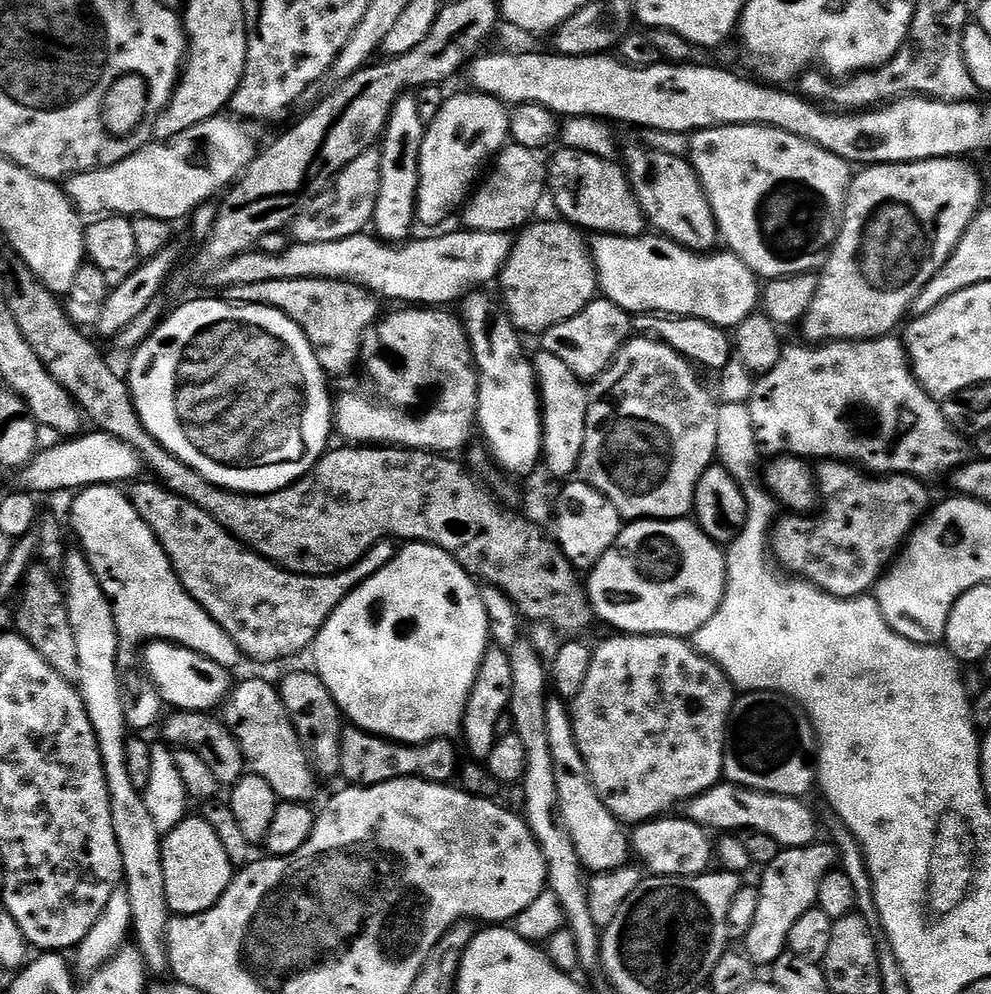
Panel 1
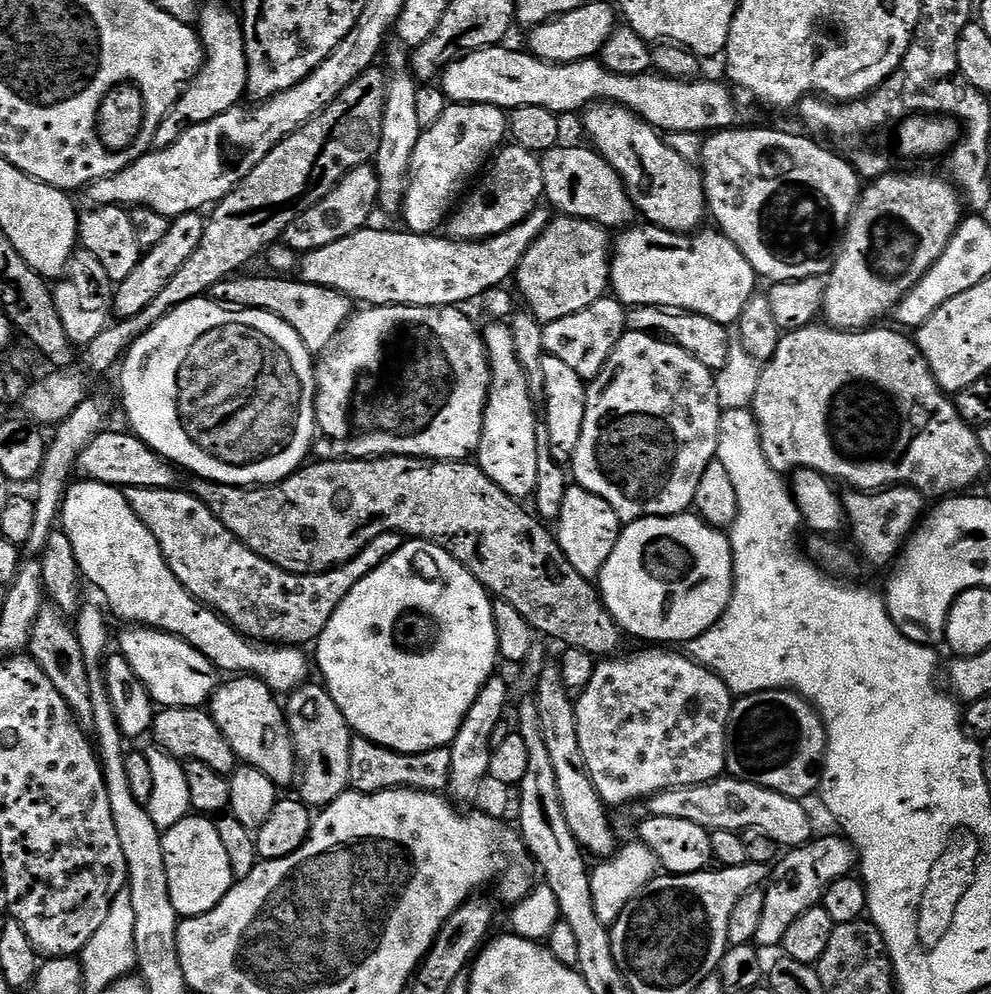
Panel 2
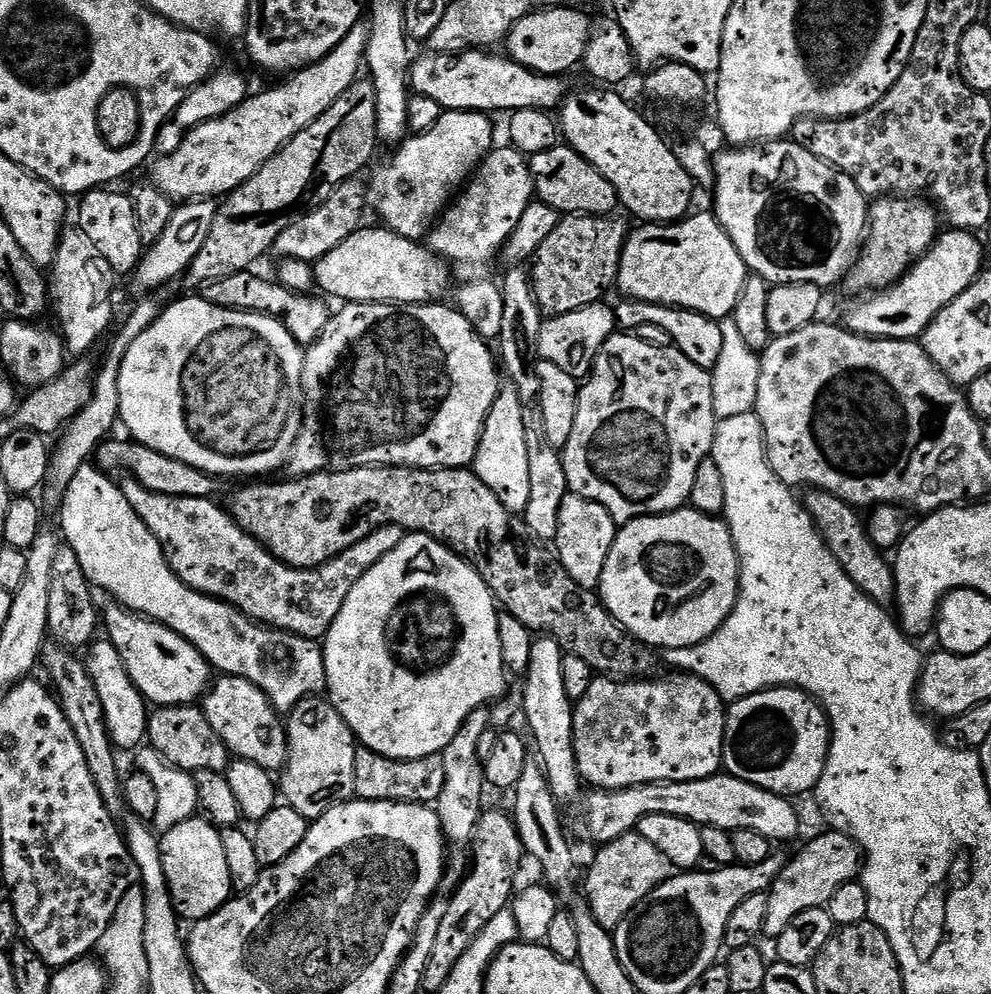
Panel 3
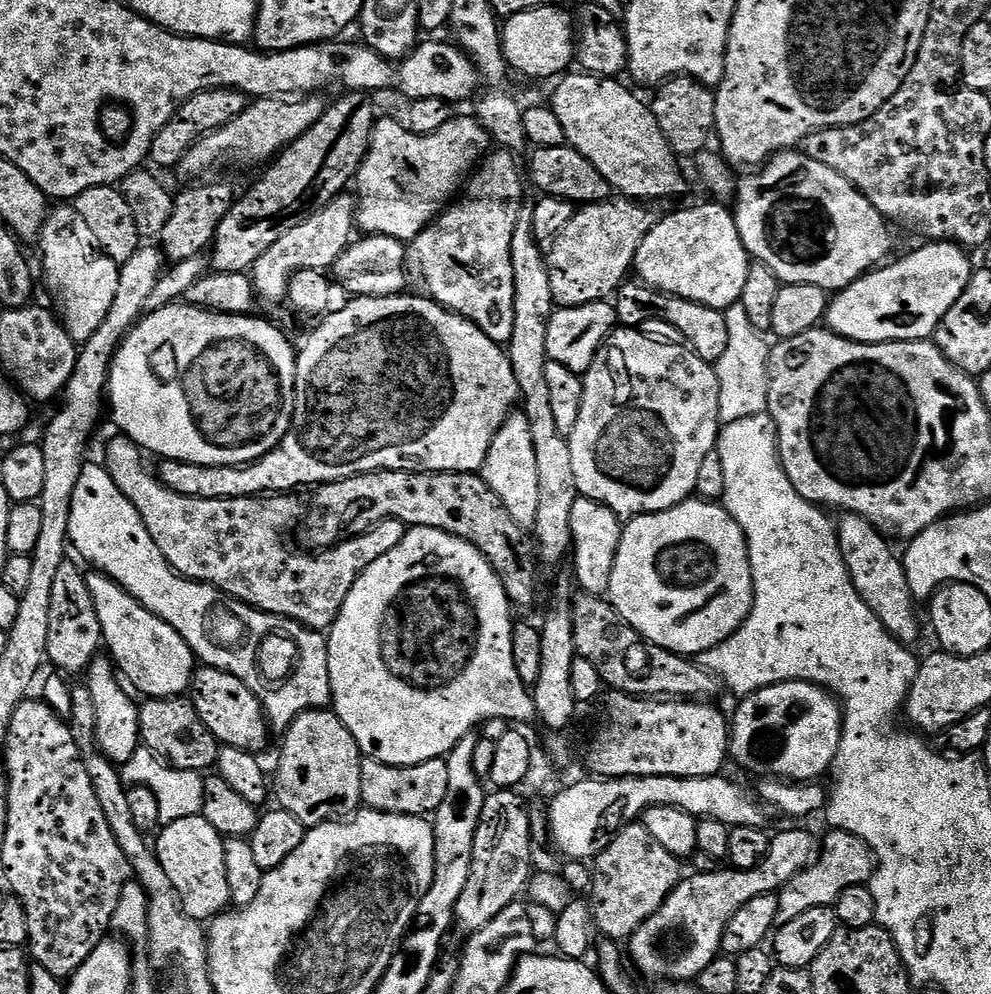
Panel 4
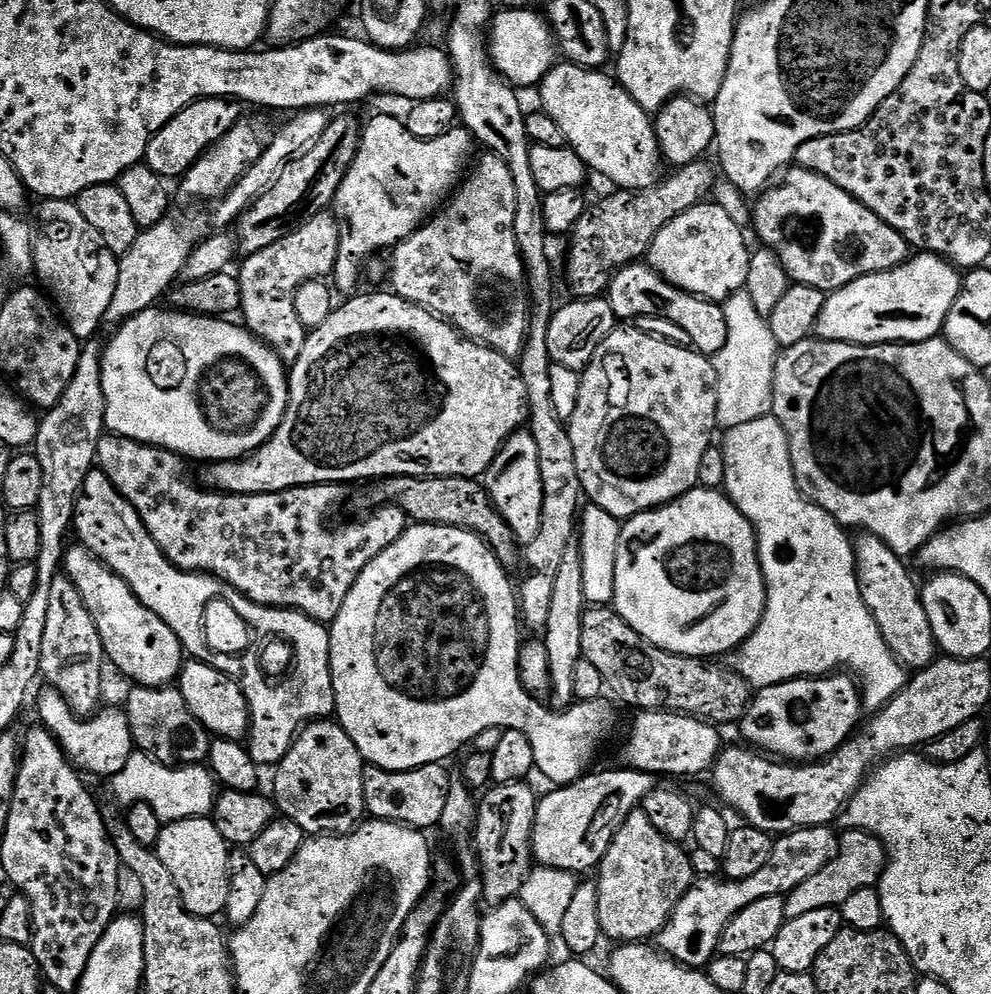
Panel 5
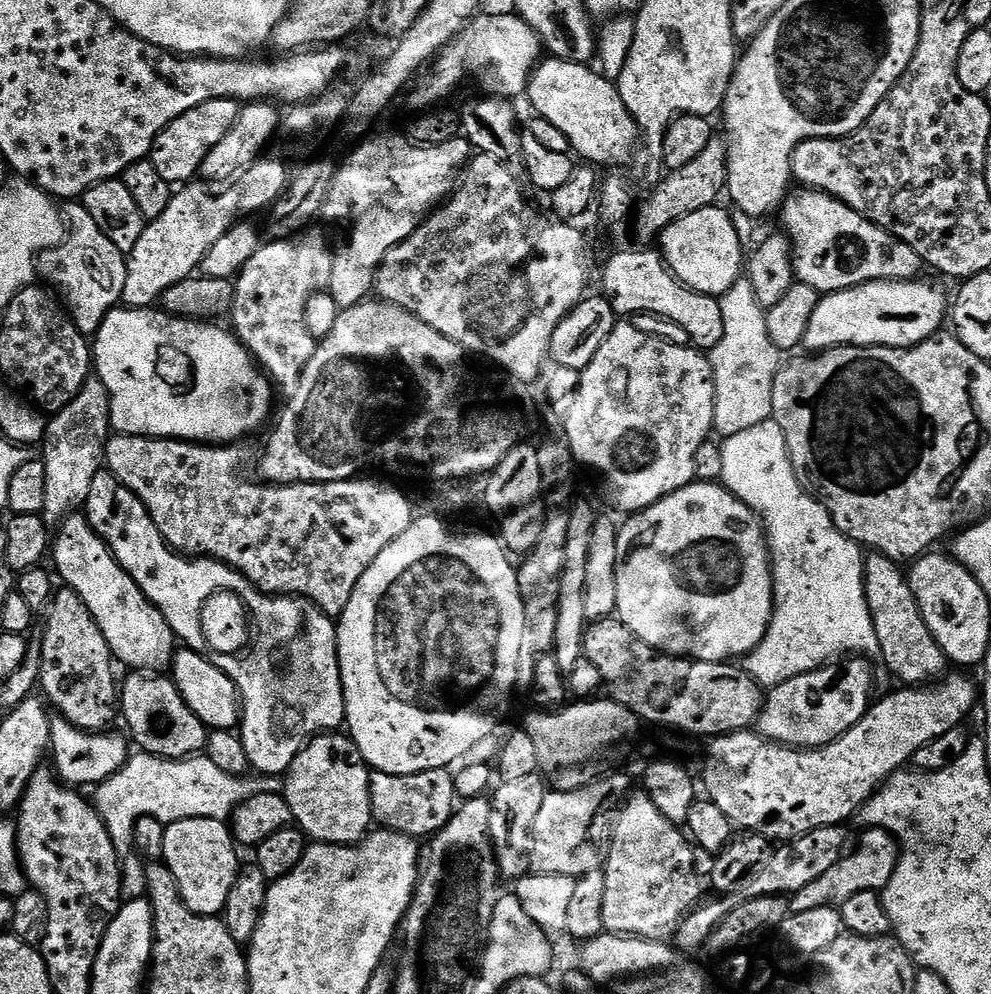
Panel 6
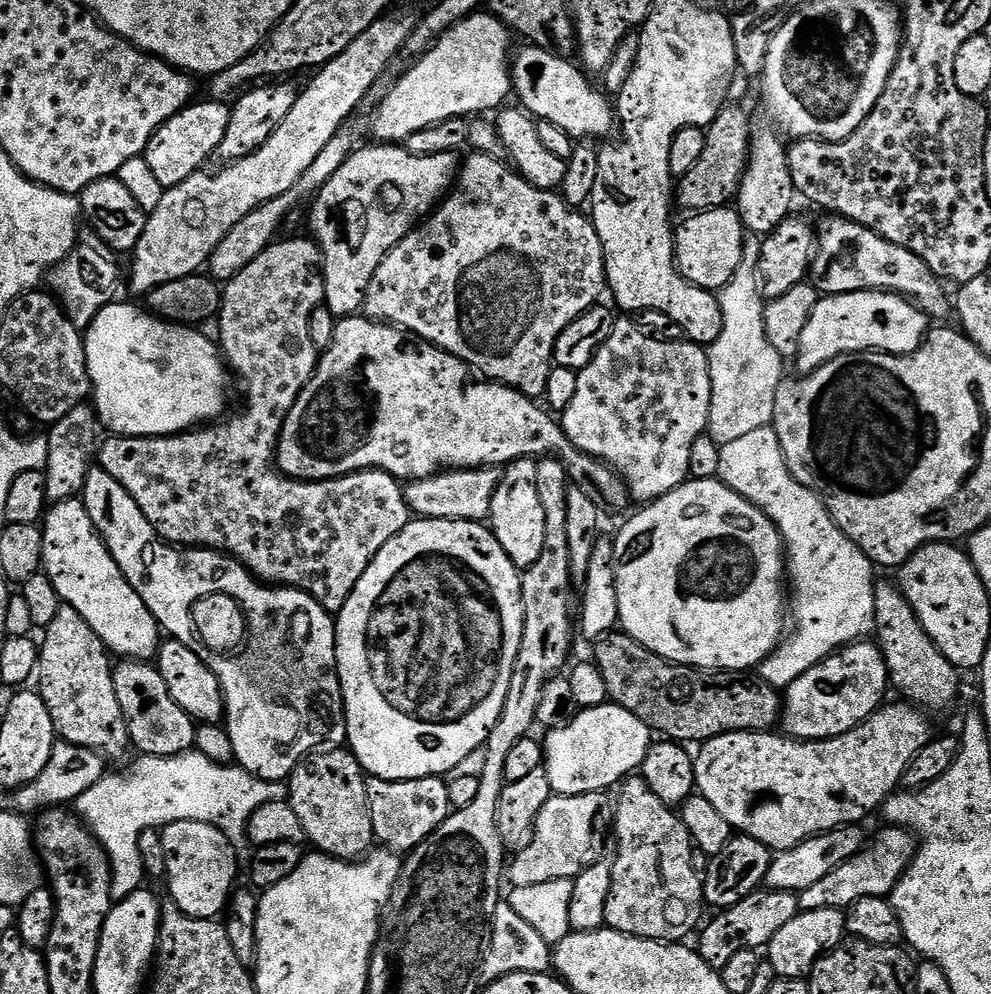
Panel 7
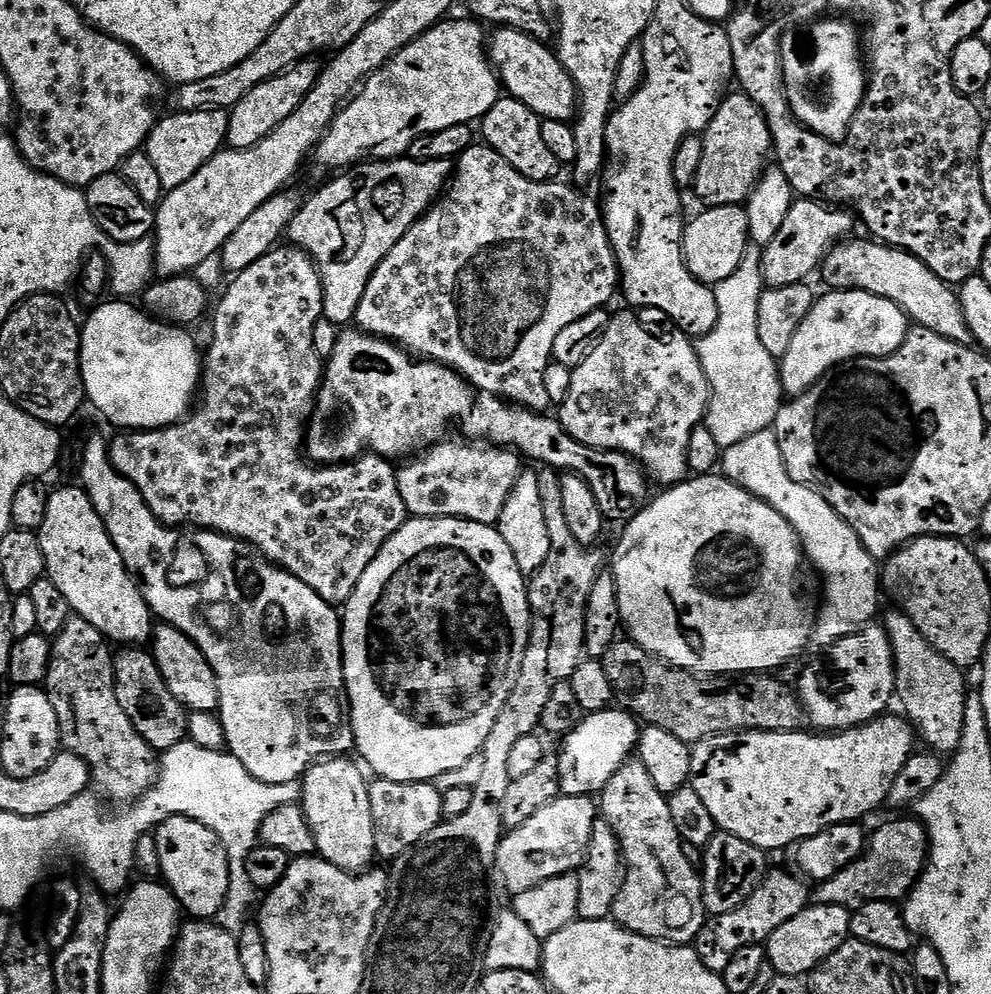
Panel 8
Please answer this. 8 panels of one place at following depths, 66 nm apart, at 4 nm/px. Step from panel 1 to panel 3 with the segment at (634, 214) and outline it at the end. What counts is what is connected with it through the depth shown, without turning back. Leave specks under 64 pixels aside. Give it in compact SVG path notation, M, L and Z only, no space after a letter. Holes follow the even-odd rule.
M557 146L546 150L542 154L534 154L530 157L532 175L534 177L534 192L539 199L545 200L550 206L554 206L561 214L579 214L581 216L608 216L615 208L618 208L616 188L598 169L586 158L582 158L570 146Z

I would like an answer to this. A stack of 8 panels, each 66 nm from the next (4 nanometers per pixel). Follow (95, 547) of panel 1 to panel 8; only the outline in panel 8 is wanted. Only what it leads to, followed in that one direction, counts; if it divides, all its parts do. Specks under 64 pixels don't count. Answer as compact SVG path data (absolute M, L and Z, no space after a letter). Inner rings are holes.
M92 436L85 442L84 453L80 456L81 481L79 480L79 483L86 489L90 502L94 502L94 510L98 510L118 554L122 554L122 562L128 567L128 572L138 581L140 593L148 603L148 609L153 617L159 618L165 624L171 624L173 628L177 628L182 634L190 637L198 646L198 650L202 650L206 662L210 662L218 682L220 695L218 715L224 727L226 748L230 755L238 758L238 762L246 766L250 775L261 780L263 784L285 784L299 781L305 770L317 760L351 753L356 739L352 733L352 709L348 706L348 688L344 685L341 613L333 605L327 604L318 594L314 594L314 590L310 590L306 582L294 578L283 568L277 568L269 560L265 560L259 552L253 549L252 545L244 540L235 540L233 536L223 536L221 532L177 530L167 524L161 524L160 519L146 506L142 494L138 494L138 490L125 476L118 474L118 470L108 456L109 447L109 441L103 440L100 436Z

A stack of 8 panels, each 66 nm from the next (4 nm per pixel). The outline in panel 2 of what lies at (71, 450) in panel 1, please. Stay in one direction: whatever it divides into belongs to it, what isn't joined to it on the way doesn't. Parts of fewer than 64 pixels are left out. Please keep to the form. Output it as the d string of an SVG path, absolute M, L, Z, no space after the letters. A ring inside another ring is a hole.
M105 430L86 446L77 456L75 467L86 480L97 480L110 484L113 488L145 488L146 490L166 490L176 488L178 469L170 460L165 460L146 442L142 442L131 431L111 432Z

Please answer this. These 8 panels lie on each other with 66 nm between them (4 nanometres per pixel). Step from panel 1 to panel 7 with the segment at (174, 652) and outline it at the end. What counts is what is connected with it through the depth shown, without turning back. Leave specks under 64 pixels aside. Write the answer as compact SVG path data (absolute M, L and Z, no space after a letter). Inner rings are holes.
M83 499L55 501L42 521L44 534L43 571L48 573L54 590L67 607L78 610L102 638L109 653L129 660L157 659L162 643L162 629L154 614L142 602L138 590L122 574L106 542L94 526Z

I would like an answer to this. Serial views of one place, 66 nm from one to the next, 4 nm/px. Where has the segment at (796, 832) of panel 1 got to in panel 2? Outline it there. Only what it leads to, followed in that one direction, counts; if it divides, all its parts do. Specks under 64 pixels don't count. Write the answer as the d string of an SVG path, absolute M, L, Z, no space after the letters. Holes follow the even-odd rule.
M721 778L713 780L711 784L671 788L654 794L642 804L642 808L645 808L643 811L649 816L683 818L685 822L695 822L697 826L707 828L709 833L718 830L741 833L746 828L762 830L765 834L770 834L776 844L788 850L800 848L813 839L812 820L804 806L794 798L735 778Z

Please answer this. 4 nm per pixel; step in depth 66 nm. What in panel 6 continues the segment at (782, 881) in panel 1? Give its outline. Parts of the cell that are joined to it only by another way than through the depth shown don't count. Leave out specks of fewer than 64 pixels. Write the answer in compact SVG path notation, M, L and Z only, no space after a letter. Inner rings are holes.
M865 827L863 831L864 837L861 838L860 845L856 849L853 847L832 869L826 870L822 878L817 878L815 882L810 882L810 886L802 886L802 890L791 893L792 912L835 908L842 902L846 902L846 898L851 898L853 894L883 893L898 866L902 849L886 830Z

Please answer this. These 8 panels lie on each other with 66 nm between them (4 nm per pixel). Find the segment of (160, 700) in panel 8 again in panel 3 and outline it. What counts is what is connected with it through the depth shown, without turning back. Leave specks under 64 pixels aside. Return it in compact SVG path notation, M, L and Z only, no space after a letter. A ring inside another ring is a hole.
M187 704L157 707L148 717L146 740L165 764L179 768L181 772L195 774L198 770L214 770L227 773L230 763L228 747L218 734L214 734L214 726L210 726L203 707Z

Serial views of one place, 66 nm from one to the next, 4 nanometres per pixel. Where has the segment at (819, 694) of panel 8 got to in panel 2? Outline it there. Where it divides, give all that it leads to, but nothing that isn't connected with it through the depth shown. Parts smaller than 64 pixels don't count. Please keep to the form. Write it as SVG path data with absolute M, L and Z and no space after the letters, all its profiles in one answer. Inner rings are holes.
M787 690L755 692L733 703L726 738L726 772L729 777L774 790L803 801L817 791L828 739L815 708L803 696Z

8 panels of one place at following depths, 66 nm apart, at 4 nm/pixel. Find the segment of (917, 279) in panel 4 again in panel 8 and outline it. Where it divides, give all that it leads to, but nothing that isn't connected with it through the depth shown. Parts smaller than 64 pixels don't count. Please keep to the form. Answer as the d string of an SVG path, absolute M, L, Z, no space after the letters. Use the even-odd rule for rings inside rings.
M828 290L813 304L810 314L798 326L798 334L790 341L790 350L779 361L780 385L784 387L785 397L801 396L808 388L812 388L828 372L838 364L846 364L850 360L863 360L874 356L889 356L897 352L910 331L910 321L903 308L886 298L876 296L872 292L859 290Z

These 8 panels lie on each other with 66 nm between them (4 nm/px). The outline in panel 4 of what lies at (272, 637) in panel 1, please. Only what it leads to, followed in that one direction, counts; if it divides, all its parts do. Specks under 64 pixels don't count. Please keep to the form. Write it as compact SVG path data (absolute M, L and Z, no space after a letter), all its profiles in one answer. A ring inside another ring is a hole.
M116 434L102 463L110 478L114 478L114 486L138 510L146 530L150 530L150 538L154 538L154 546L162 550L168 565L187 580L214 586L251 608L290 618L316 632L331 629L354 582L382 554L390 554L406 531L401 520L384 520L363 536L344 540L335 548L315 554L308 550L295 552L284 541L284 531L306 511L296 497L299 495L247 496L237 500L186 498L186 494L174 494L166 487L159 475L148 469L147 459L144 449L138 448L129 436Z

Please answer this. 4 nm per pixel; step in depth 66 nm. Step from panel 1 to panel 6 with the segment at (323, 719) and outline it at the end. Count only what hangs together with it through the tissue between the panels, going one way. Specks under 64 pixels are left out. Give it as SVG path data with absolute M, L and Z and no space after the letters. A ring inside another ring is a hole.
M314 736L284 773L282 795L290 806L295 827L309 841L355 846L369 835L374 824L369 779L370 769L351 736Z

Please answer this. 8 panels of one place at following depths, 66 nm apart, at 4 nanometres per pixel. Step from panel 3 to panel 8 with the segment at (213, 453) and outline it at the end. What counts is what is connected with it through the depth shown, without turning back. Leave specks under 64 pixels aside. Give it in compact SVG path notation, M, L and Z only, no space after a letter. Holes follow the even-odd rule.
M116 302L120 304L104 304L101 308L96 308L88 316L88 321L83 321L80 333L80 369L84 379L84 394L89 405L93 404L106 419L112 424L117 424L120 430L151 430L154 428L167 428L170 424L177 424L188 415L198 396L198 389L202 384L202 352L196 349L196 344L192 341L191 331L180 326L171 324L161 324L159 320L153 320L147 312L136 308L132 302Z

